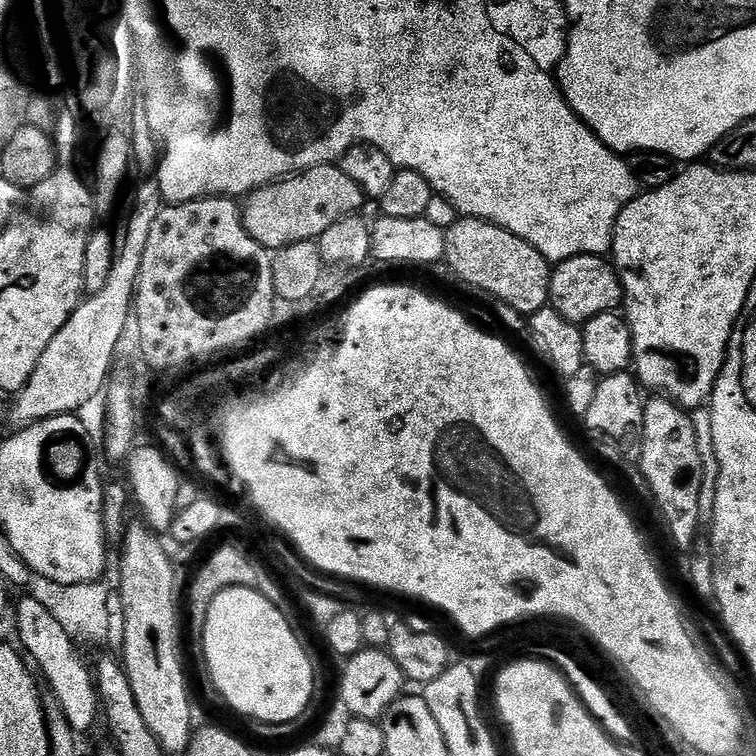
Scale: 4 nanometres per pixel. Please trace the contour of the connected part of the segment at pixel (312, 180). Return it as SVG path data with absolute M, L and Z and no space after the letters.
M323 164L248 193L242 200L242 223L249 236L262 247L275 250L303 240L319 241L320 236L334 226L334 222L357 215L364 203L364 191L354 178L346 178L336 164Z

